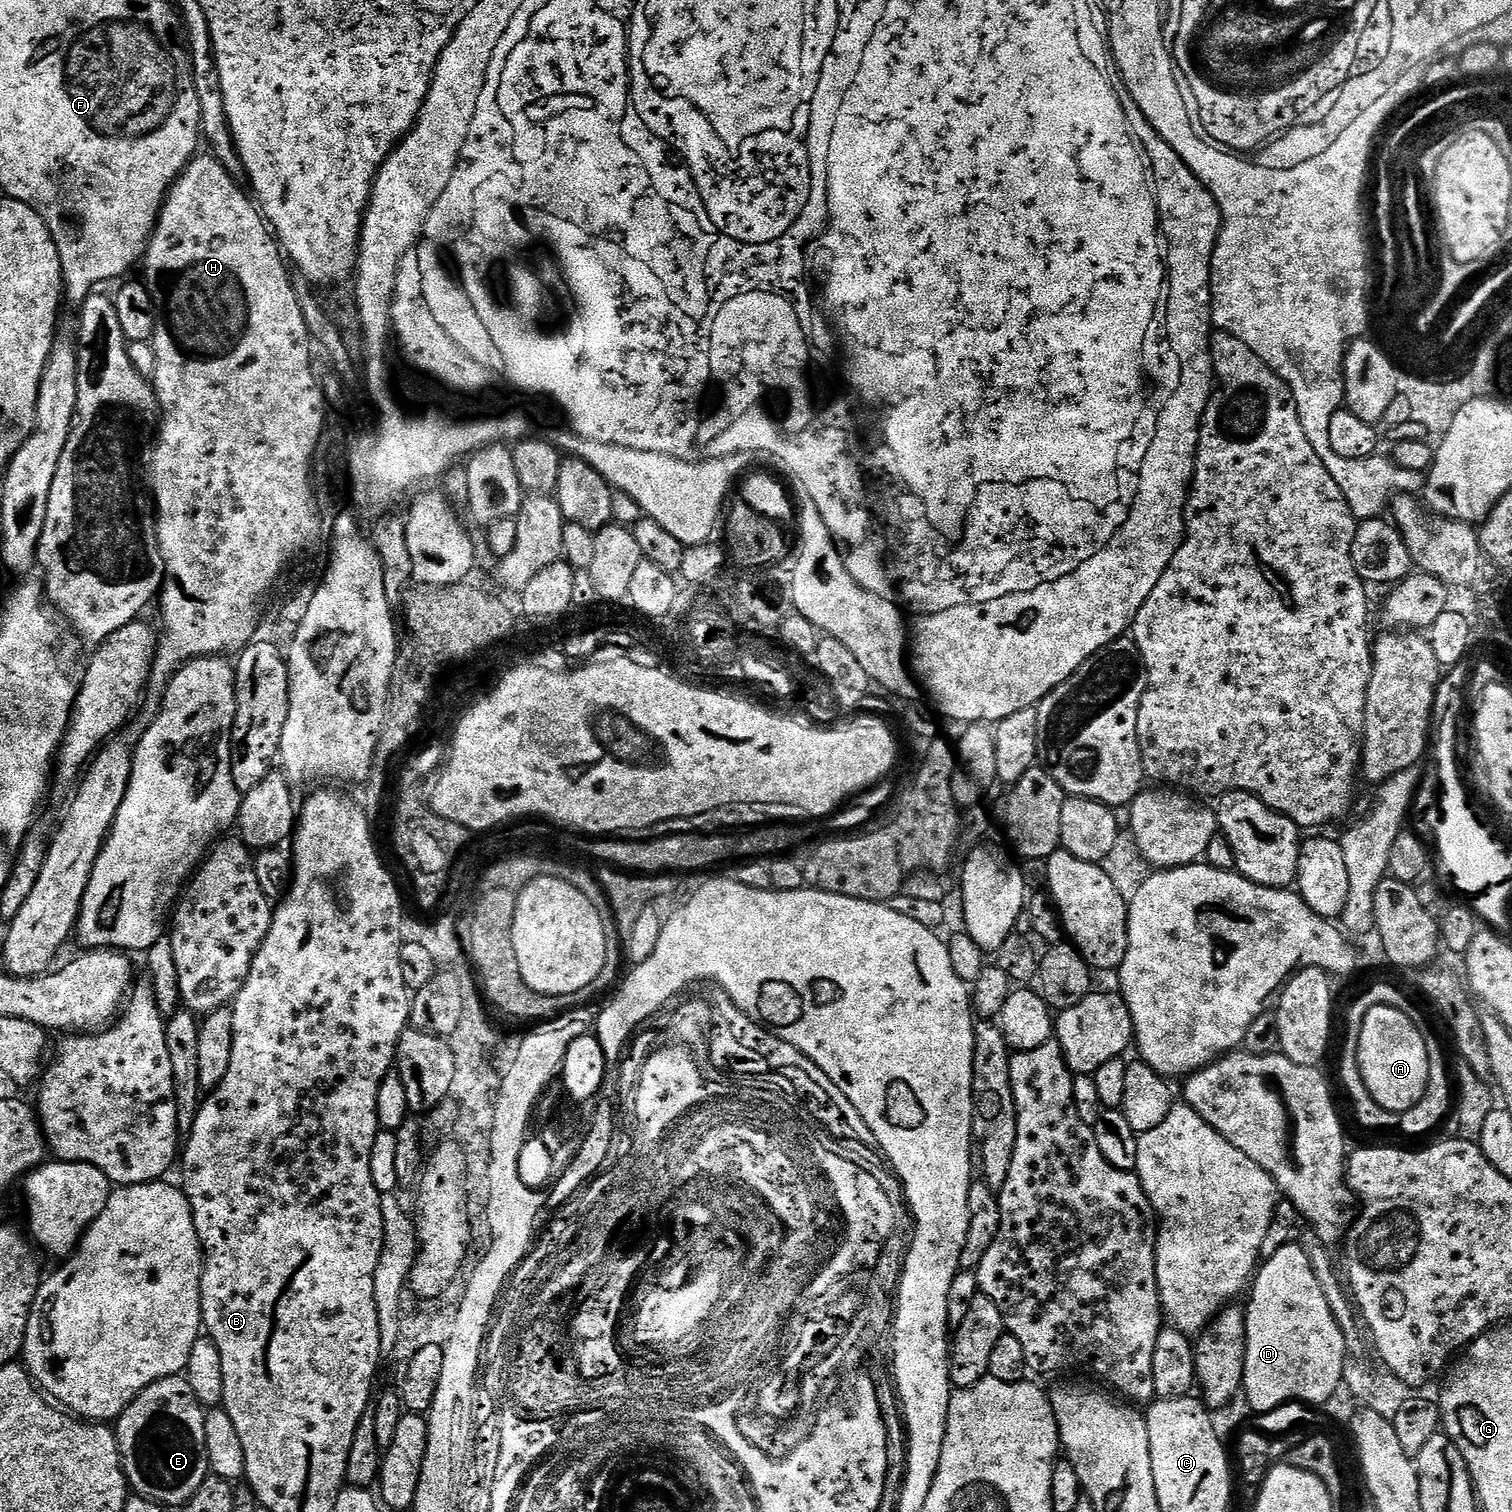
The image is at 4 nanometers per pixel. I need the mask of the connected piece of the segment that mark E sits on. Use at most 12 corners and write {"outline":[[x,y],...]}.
{"outline":[[183,1376],[115,1421],[131,1491],[179,1509],[210,1475],[205,1405]]}

